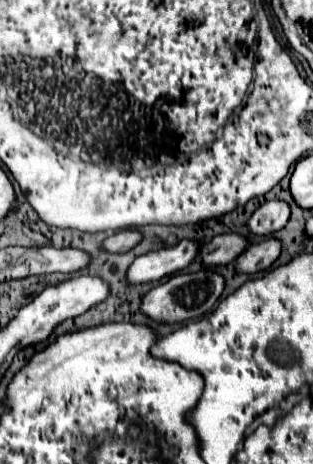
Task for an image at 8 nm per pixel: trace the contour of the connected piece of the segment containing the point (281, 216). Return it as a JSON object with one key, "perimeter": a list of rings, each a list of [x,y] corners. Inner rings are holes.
{"perimeter":[[[283,200],[265,202],[247,220],[247,230],[249,230],[249,234],[255,234],[255,236],[269,236],[287,224],[289,214],[291,212],[289,212],[287,202],[283,202]]]}

